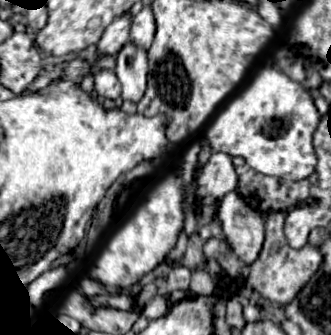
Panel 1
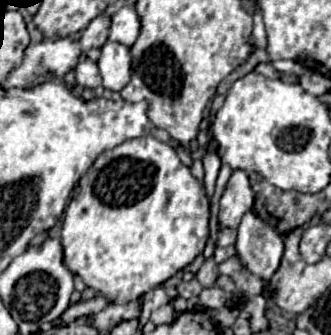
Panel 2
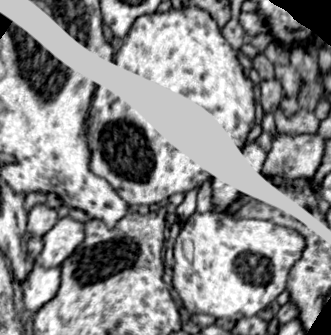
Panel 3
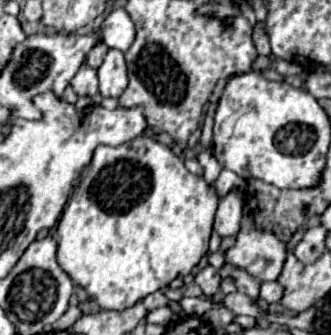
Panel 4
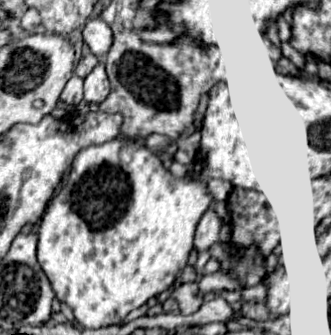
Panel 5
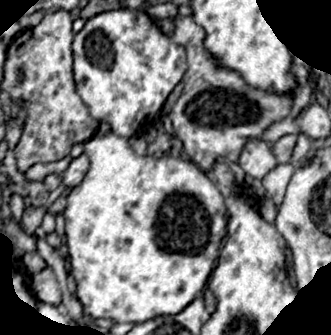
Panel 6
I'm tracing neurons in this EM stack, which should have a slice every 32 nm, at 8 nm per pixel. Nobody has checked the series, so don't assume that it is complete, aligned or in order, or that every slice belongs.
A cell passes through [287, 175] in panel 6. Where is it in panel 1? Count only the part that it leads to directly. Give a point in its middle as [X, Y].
[105, 83]

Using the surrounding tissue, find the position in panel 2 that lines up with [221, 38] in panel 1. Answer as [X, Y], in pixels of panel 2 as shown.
[213, 27]

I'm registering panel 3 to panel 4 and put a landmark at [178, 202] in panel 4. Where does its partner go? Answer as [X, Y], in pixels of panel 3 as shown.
[180, 165]

